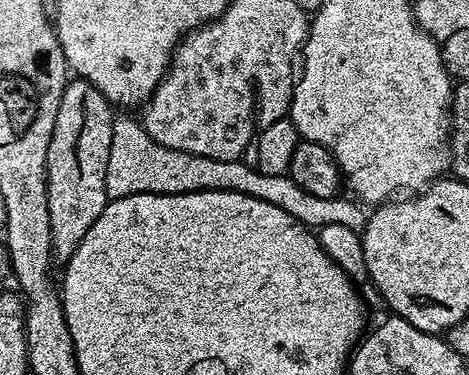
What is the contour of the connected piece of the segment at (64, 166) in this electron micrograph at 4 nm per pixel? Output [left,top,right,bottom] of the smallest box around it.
[45,77,114,263]

